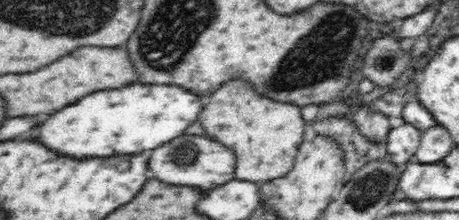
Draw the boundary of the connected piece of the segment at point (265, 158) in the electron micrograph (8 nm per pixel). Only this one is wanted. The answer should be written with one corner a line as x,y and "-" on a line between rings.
232,80
210,96
198,118
208,138
228,146
236,154
234,178
264,183
286,176
294,166
294,156
304,132
302,114
294,104
268,100
256,94
250,84

